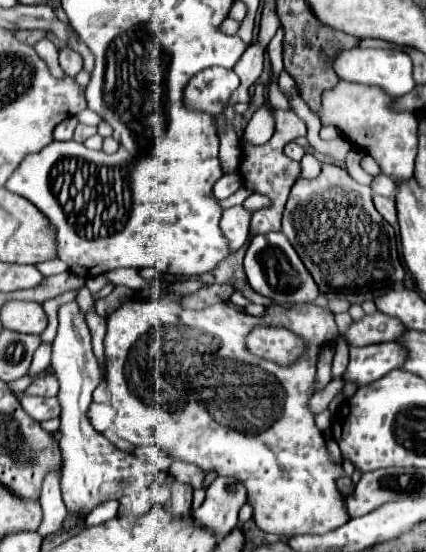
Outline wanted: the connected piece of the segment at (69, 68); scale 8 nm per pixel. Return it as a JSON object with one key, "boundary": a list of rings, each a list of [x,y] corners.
{"boundary":[[[60,48],[60,68],[68,74],[68,76],[76,76],[82,68],[82,58],[78,52],[70,50],[70,48]]]}

